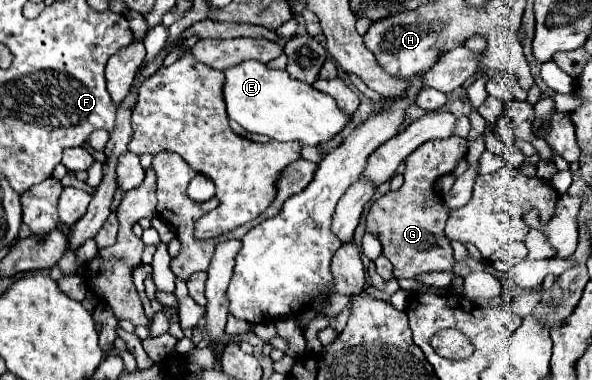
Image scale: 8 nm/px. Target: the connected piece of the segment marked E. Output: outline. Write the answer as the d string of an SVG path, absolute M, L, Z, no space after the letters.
M246 60L224 70L224 76L226 82L222 94L228 116L246 132L266 134L280 142L300 140L304 146L316 146L336 136L350 118L338 110L332 96L318 92L300 80L292 80L286 70L268 68L264 62Z

